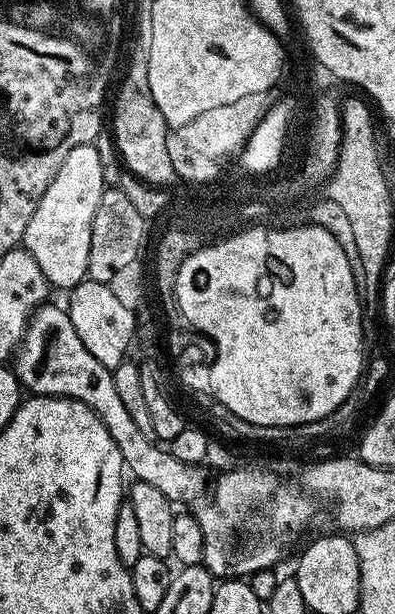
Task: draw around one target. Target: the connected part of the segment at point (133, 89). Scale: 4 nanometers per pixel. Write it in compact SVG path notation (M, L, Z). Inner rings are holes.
M139 49L139 51L129 51L129 62L127 65L127 74L123 77L123 82L119 85L119 90L114 90L113 93L113 101L115 97L115 145L119 148L119 153L123 156L123 161L125 164L126 172L131 173L135 177L139 177L140 180L147 182L148 185L158 186L158 187L167 187L170 186L170 181L174 182L176 180L175 171L173 169L173 164L170 162L169 154L168 154L168 144L166 142L166 137L169 132L169 126L167 124L166 119L161 115L161 111L157 107L157 103L153 103L153 90L149 88L149 51L143 51L143 49Z

